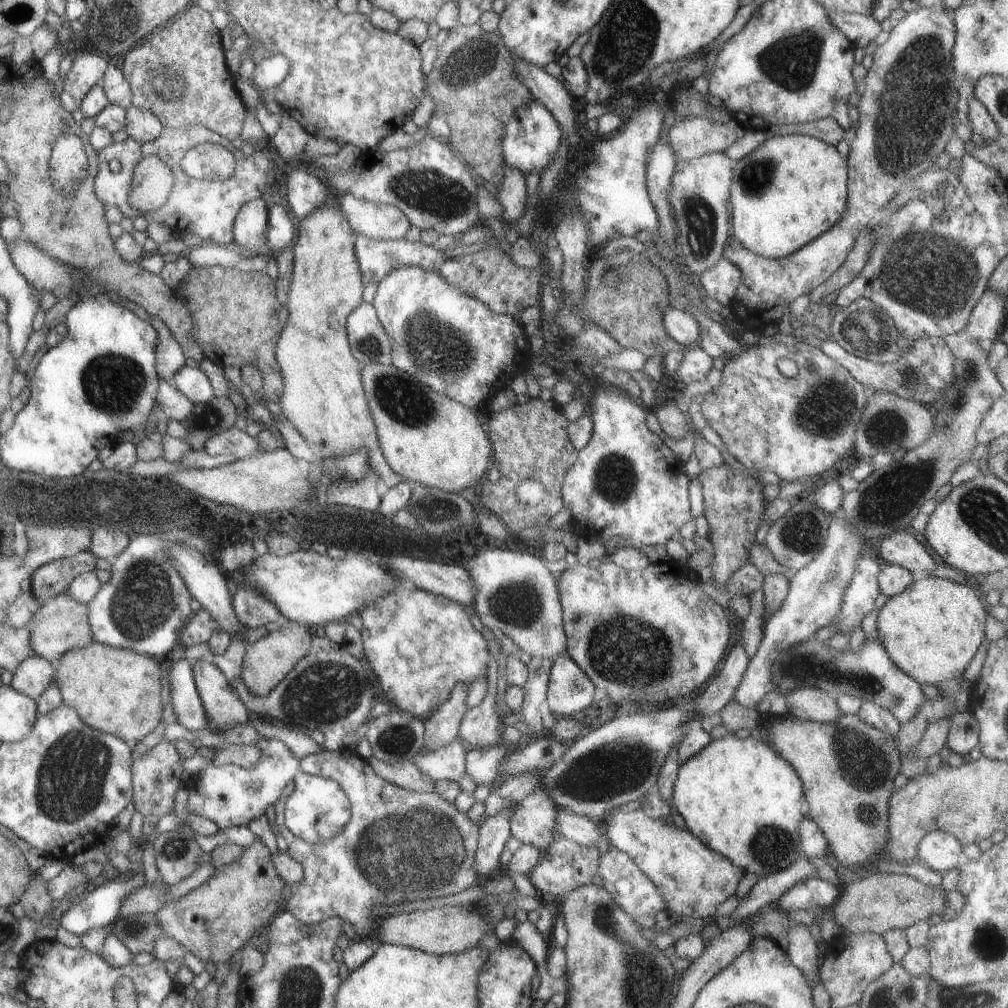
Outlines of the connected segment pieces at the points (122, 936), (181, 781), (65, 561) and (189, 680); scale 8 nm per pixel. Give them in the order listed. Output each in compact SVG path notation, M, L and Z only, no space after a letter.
M154 913L118 917L111 925L110 932L124 942L133 956L140 952L152 953L155 942L164 935Z
M160 741L140 758L131 761L132 801L140 814L153 815L160 820L173 810L176 793L185 784L185 772L182 769L182 758L178 754L174 741Z
M88 549L71 557L56 559L38 567L30 578L31 591L41 605L64 593L73 578L97 568L97 556Z
M182 657L170 670L171 699L179 731L207 728L207 716L195 685L192 662Z

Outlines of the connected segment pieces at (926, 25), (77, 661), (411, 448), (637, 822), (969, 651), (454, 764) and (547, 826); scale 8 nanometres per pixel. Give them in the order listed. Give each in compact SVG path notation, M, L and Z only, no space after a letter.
M942 2L931 7L921 7L908 12L904 20L899 20L889 32L889 38L873 54L873 64L862 80L860 101L858 102L858 127L849 144L847 157L847 203L843 215L831 229L823 232L787 257L771 259L754 254L732 238L725 246L723 257L742 271L743 281L736 289L730 304L732 319L741 322L745 328L762 333L768 323L780 323L789 306L801 294L813 291L816 286L828 280L843 265L854 246L857 236L868 226L870 218L886 208L898 192L907 189L910 182L927 169L933 169L939 154L942 154L957 125L959 83L953 71L952 57L955 45L955 24L948 18Z
M96 641L85 647L76 647L65 652L55 662L53 680L58 685L62 703L73 708L85 725L103 733L114 734L134 746L148 736L162 720L162 664L154 657L138 654L130 649L108 646Z
M368 362L361 368L361 381L375 422L376 438L390 468L404 481L421 482L449 493L459 493L471 484L480 484L492 466L493 450L489 436L478 421L478 411L430 390L420 379L398 370L395 366Z
M642 809L631 812L614 810L602 822L607 830L607 840L618 850L625 852L634 864L659 888L661 897L667 902L665 909L692 918L714 917L716 908L735 894L736 886L746 871L725 856L709 849L690 831L673 826L669 821L650 818Z
M885 563L877 578L882 594L888 596L877 617L878 638L890 660L916 682L938 686L944 681L958 680L985 639L988 612L976 591L965 583L942 577L924 577L916 581L912 573L900 565Z
M454 740L434 750L421 749L412 762L434 782L458 782L465 775L468 750L469 747L462 740Z
M542 790L532 791L514 806L510 821L511 836L517 838L522 845L535 846L541 852L552 842L556 826L557 806L553 805Z

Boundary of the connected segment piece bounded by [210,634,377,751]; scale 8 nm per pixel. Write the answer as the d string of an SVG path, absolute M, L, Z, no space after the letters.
M313 634L311 640L311 649L308 654L267 694L256 696L244 684L241 677L243 658L248 644L236 637L231 637L227 651L223 655L212 656L211 661L220 672L226 676L230 686L237 692L239 699L256 716L277 722L285 726L297 728L297 726L306 726L308 732L319 730L324 734L323 748L328 751L339 751L342 746L342 738L350 732L359 732L366 726L366 718L374 704L374 690L376 690L377 676L370 668L369 662L364 656L359 659L352 657L346 650L345 644L336 644L329 638L317 637Z

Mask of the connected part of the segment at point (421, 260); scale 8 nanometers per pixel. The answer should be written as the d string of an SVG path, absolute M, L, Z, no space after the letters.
M358 235L355 238L355 253L365 286L370 282L378 284L391 270L399 266L417 266L427 271L437 271L447 259L443 250L438 250L422 241L411 242L404 238L373 239L364 235Z

